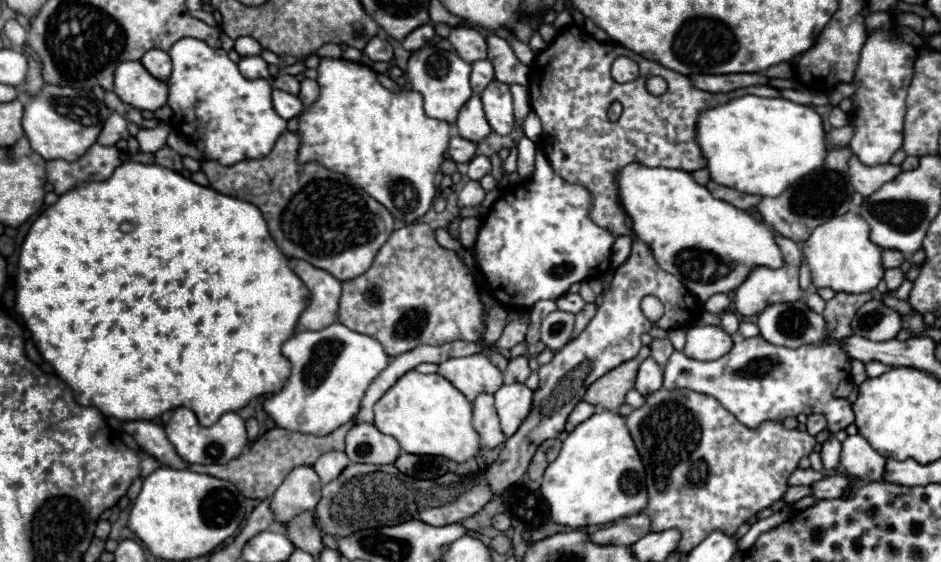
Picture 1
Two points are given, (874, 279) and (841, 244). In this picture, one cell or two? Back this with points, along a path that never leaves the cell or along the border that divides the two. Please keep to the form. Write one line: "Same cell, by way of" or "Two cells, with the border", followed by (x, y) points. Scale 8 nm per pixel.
Same cell, by way of (872, 279), (850, 257)

